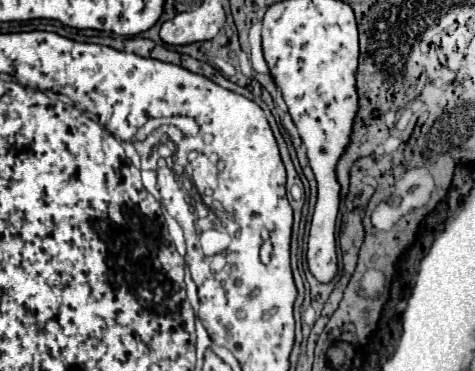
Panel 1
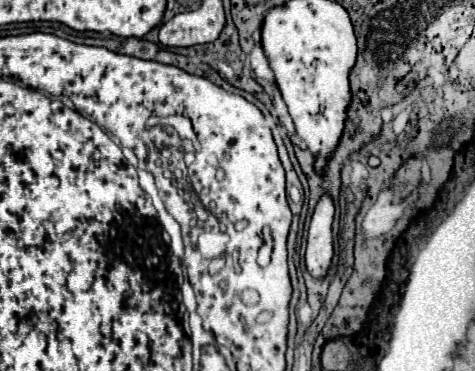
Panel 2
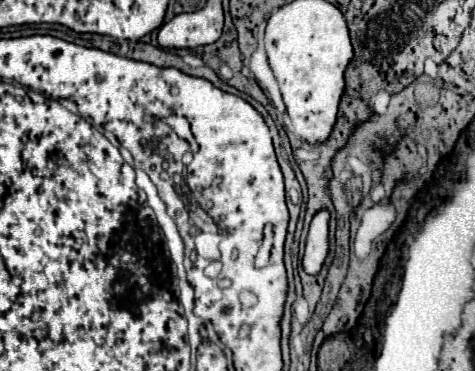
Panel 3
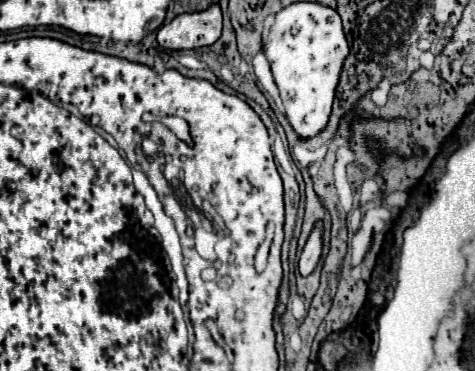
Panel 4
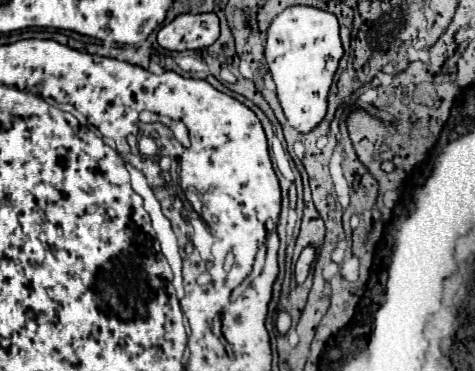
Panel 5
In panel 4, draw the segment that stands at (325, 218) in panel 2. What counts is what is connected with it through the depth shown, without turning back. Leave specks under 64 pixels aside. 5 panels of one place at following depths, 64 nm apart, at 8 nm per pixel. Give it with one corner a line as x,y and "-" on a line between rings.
318,220
312,228
312,234
310,234
310,238
302,250
300,262
298,262
298,270
302,276
312,274
322,258
322,234
324,234
324,224

